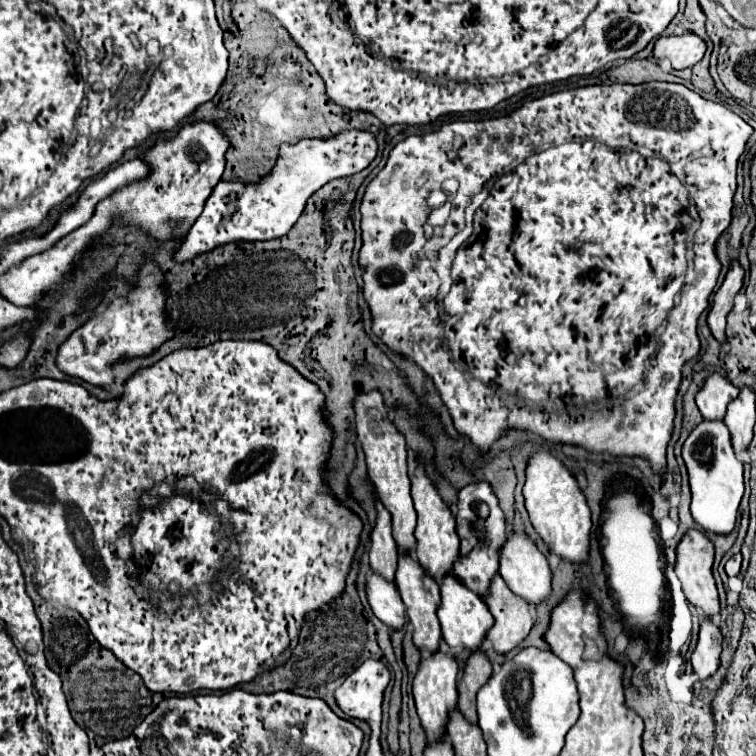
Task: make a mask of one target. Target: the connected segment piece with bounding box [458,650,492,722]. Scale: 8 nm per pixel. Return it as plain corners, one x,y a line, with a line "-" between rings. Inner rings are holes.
482,650
472,652
472,656
466,660
464,676
458,682
458,708
466,716
466,720
476,722
476,692
486,684
488,676
492,674
492,664
486,658

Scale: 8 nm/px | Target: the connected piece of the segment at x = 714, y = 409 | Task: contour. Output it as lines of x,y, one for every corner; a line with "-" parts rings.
714,372
706,376
702,388
696,394
696,406
700,408
704,420
722,420
730,400
738,396
738,388
732,386
728,378

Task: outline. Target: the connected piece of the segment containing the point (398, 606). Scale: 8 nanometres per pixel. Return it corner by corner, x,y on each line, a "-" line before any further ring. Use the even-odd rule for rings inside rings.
368,574
366,578
366,596
372,612
392,630
398,630
406,622
404,602
398,594
394,582
382,578
380,574

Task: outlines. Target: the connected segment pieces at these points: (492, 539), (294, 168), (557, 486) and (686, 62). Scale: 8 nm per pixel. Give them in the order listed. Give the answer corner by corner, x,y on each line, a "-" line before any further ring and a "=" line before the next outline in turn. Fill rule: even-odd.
488,482
468,484
458,492
456,524
458,524
458,536
460,536
460,554
458,554
458,560
454,562
452,570
468,588
472,588
478,596
484,596
484,594
488,594
488,584
490,584
492,576
498,572
498,556
500,556
498,548
506,540
506,520
498,506
498,498
492,492
492,486
-
478,504
488,504
490,514
486,520
482,520
476,514
474,506
478,506
=
344,130
326,140
300,140
298,144
282,144
276,166
268,176
256,184
242,182
220,182
212,190
204,212
190,228
182,248
174,260
192,260
198,254
210,252
220,244
234,240
274,240
296,224
306,200
322,188
326,182
342,176
352,176
370,166
378,154
376,136
370,130
=
540,450
530,456
522,494
526,500
526,510
530,514
530,522
542,536
548,550
560,558
572,562
584,562
588,558
588,546
590,546
590,526
592,526
590,508
576,478
552,452
=
684,32
682,36
660,36
654,44
654,58
670,60
676,70
694,66
702,60
704,52
706,44
692,32

